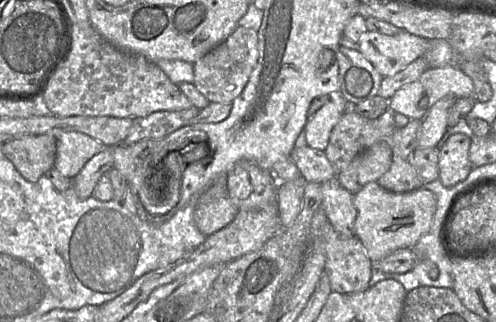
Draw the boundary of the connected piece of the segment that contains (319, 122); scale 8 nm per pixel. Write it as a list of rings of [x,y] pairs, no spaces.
[[[341,91],[330,93],[325,104],[307,120],[303,131],[307,146],[324,152],[334,126],[345,111],[347,102]]]

